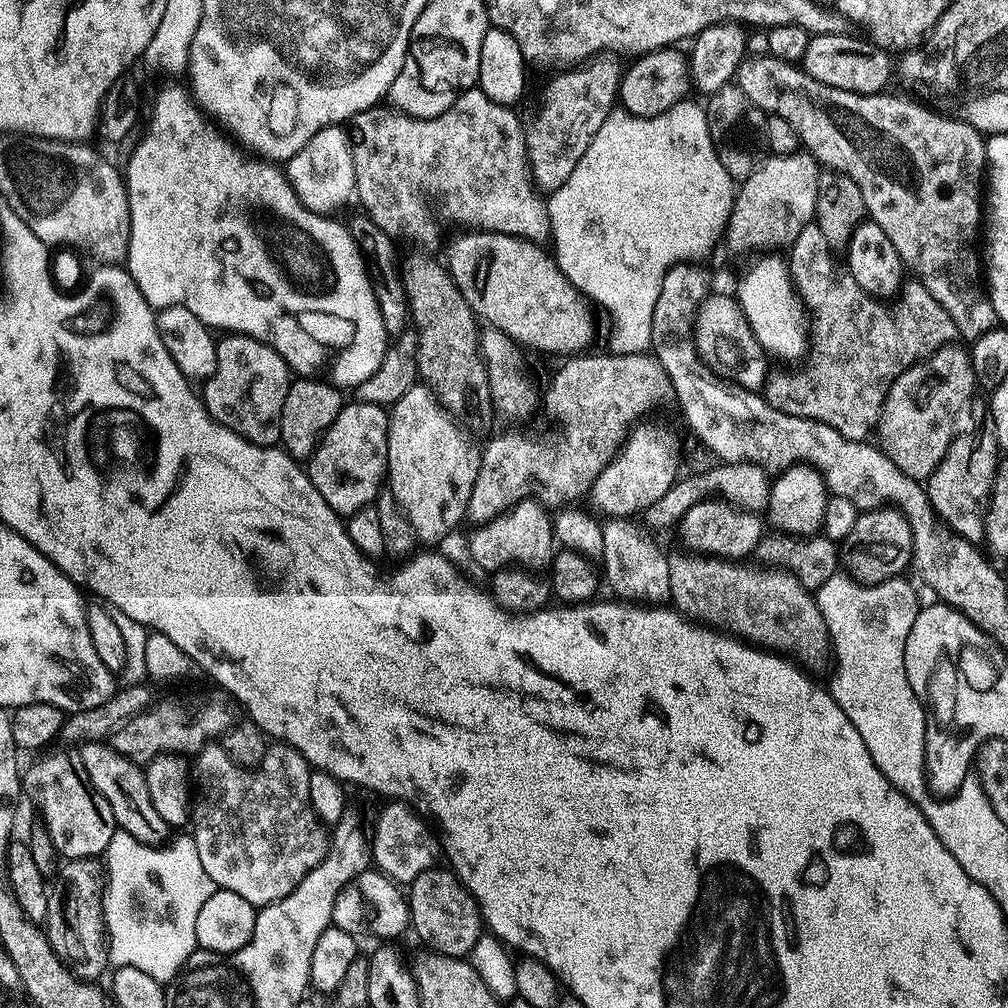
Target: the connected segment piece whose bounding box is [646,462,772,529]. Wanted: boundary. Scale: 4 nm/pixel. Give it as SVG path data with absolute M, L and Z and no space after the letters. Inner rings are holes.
M727 462L713 463L713 468L708 468L705 472L696 472L693 476L681 475L675 484L670 486L666 494L658 502L654 502L646 511L647 523L653 529L668 528L679 523L686 510L698 502L709 499L713 494L738 504L745 508L747 512L763 513L768 507L772 494L772 480L769 473L761 468L759 464L729 464Z

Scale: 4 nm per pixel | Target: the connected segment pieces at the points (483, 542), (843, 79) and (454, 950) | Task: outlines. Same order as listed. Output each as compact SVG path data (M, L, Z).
M536 498L520 500L495 516L493 520L475 525L471 530L473 532L468 536L468 552L472 555L473 562L480 568L495 570L509 566L527 566L529 569L536 570L541 567L539 564L547 565L554 555L552 516L549 509Z
M851 33L842 35L826 34L809 37L807 54L801 60L802 70L815 81L823 85L834 86L835 89L850 90L851 93L862 93L864 96L879 95L885 91L894 72L890 64L889 53L876 45L866 50L865 44Z
M433 866L427 868L407 889L408 909L412 915L410 925L411 931L416 931L416 936L421 940L425 949L437 952L443 956L467 957L472 947L478 942L482 935L482 921L480 919L479 907L474 903L464 885L456 879L456 873L444 866Z

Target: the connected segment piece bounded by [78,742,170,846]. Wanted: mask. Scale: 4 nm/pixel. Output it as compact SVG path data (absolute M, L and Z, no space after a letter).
M84 742L79 745L78 755L82 766L86 766L86 774L90 774L90 782L110 802L110 810L114 810L116 827L121 832L130 834L138 842L161 845L170 836L170 829L166 822L162 822L158 810L154 810L154 802L150 802L150 790L146 786L144 768L130 762L108 742Z

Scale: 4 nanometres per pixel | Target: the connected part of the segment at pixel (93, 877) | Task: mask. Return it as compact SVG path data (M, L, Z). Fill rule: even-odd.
M95 859L64 860L60 868L60 876L64 879L64 924L72 936L64 936L60 941L57 939L54 948L60 959L67 962L71 971L85 982L99 981L104 967L110 964L102 905L102 868L96 863Z

